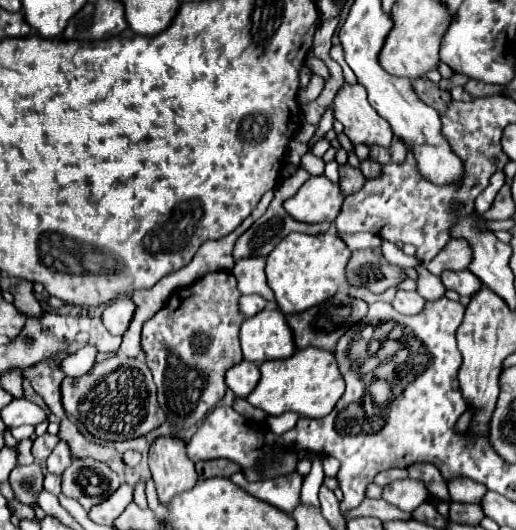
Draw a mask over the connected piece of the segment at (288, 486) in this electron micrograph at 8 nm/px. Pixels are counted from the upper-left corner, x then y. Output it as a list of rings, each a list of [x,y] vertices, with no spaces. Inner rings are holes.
[[[236,473],[230,477],[238,487],[242,487],[244,491],[248,491],[250,495],[286,511],[292,513],[294,505],[300,503],[300,487],[302,487],[302,475],[300,473],[292,473],[292,475],[282,475],[276,479],[266,479],[266,481],[258,481],[258,483],[250,483],[246,481],[246,477],[242,473]]]

